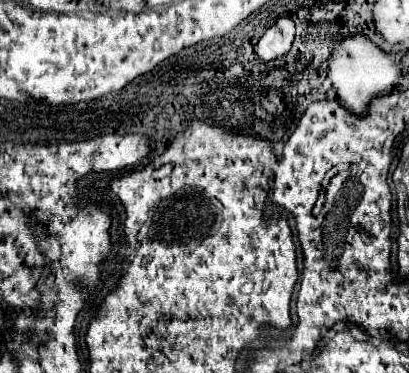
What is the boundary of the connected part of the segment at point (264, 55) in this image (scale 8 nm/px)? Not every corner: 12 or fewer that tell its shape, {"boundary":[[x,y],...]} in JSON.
{"boundary":[[279,18],[257,42],[263,62],[291,50],[295,26]]}

